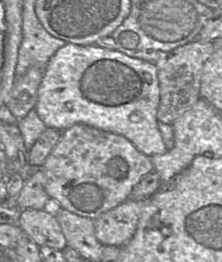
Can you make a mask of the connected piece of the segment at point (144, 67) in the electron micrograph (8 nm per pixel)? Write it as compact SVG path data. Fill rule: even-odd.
M66 43L44 68L35 109L48 128L63 131L74 124L85 124L126 137L150 157L167 151L158 128L159 99L154 62L130 57L116 49Z

